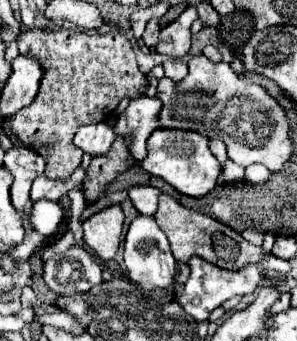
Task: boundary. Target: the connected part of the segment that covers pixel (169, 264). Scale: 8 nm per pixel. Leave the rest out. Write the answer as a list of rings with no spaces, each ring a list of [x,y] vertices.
[[[138,215],[126,233],[126,241],[124,241],[124,263],[128,269],[128,279],[132,283],[136,283],[146,295],[154,289],[164,289],[170,287],[174,283],[174,273],[176,273],[176,259],[172,257],[168,239],[164,235],[164,231],[160,229],[160,225],[156,225],[154,215]]]

